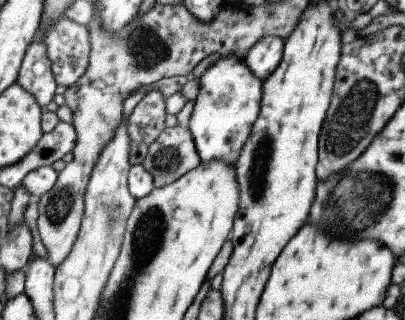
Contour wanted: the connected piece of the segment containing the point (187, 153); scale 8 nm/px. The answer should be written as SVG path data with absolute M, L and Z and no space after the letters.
M175 125L173 127L164 127L157 135L157 138L151 142L142 165L151 175L153 186L161 188L177 180L182 174L195 168L199 163L200 160L189 129L182 125Z

